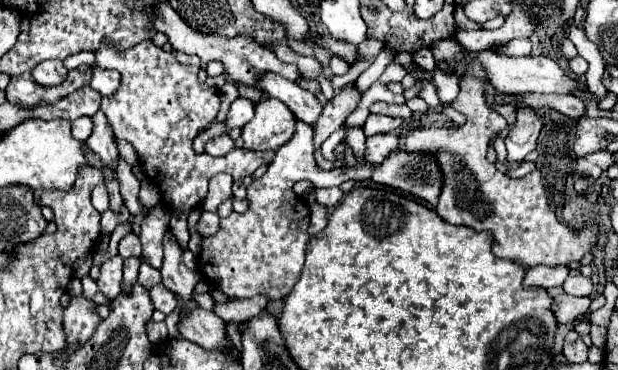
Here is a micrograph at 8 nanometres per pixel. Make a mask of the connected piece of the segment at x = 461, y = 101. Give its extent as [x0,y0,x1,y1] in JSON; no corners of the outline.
[405,58,601,266]

